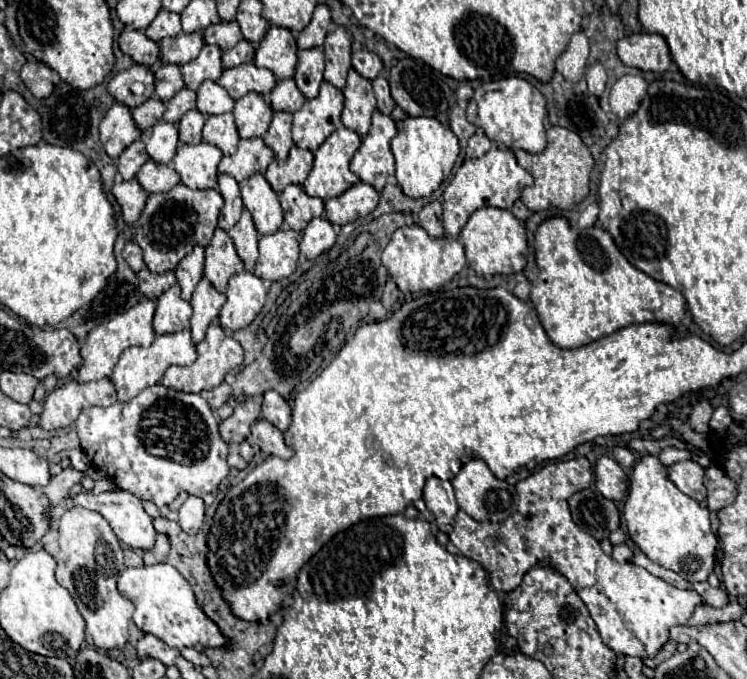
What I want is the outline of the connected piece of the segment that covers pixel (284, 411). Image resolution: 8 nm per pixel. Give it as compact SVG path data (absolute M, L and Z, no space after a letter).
M267 391L265 393L261 413L263 413L263 419L273 423L279 431L285 431L291 425L292 409L277 391Z

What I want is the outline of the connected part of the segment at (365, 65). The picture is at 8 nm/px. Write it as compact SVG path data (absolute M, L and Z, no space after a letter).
M359 49L353 53L353 69L365 79L375 79L383 69L383 61L373 51Z

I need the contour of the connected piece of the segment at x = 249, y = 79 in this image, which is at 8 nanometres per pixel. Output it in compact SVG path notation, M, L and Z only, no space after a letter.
M241 63L237 67L223 69L223 75L217 81L233 99L243 97L249 91L255 91L263 97L269 97L271 89L277 83L277 77L269 69L259 69L253 63Z

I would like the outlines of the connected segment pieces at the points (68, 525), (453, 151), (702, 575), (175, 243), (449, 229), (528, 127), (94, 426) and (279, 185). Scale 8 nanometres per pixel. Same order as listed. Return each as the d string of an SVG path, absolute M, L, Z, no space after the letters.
M73 507L59 519L57 581L69 589L79 613L87 623L97 649L123 647L129 639L129 623L135 607L117 591L117 575L123 565L123 551L109 523L95 511Z
M407 117L397 127L397 137L391 139L395 157L395 177L407 197L429 197L451 173L459 155L459 141L453 131L429 117Z
M645 455L633 469L631 475L631 485L629 485L629 495L625 499L625 509L623 517L627 523L627 533L631 541L655 563L659 563L665 569L671 569L679 573L685 581L689 583L699 583L707 581L707 575L715 567L715 547L717 547L717 537L711 533L709 527L709 511L703 509L695 499L683 495L669 479L667 479L667 467L659 463L657 457Z
M179 183L167 193L151 193L137 221L137 235L135 235L135 241L143 249L145 265L155 273L165 273L175 269L177 263L183 257L187 257L195 245L207 247L217 227L221 207L223 197L215 189L193 191L187 185Z
M493 147L483 157L465 161L457 169L457 173L453 175L453 179L449 181L449 185L445 187L445 193L443 193L445 233L451 237L457 237L459 231L463 229L463 225L467 223L469 215L481 207L491 205L491 207L499 207L499 209L511 209L513 203L521 197L521 191L531 185L533 185L533 177L523 167L519 167L513 151L509 151L509 149L501 151L501 149Z
M509 77L509 79L479 85L467 107L467 121L481 127L491 141L495 139L495 135L505 135L508 137L505 138L507 141L505 145L508 148L523 149L527 153L543 153L547 145L545 127L543 127L543 119L546 116L545 97L529 81L521 77Z
M157 383L141 391L131 401L117 401L105 409L83 409L75 425L81 439L81 449L91 459L91 463L109 473L117 489L129 491L141 501L153 501L157 507L169 505L181 491L203 497L215 491L217 485L229 475L227 443L219 435L219 421L207 401L197 393L183 393Z
M293 147L285 161L275 159L267 167L265 179L269 181L269 185L273 187L275 193L281 193L291 183L301 185L307 179L311 169L313 169L313 153L307 149Z

